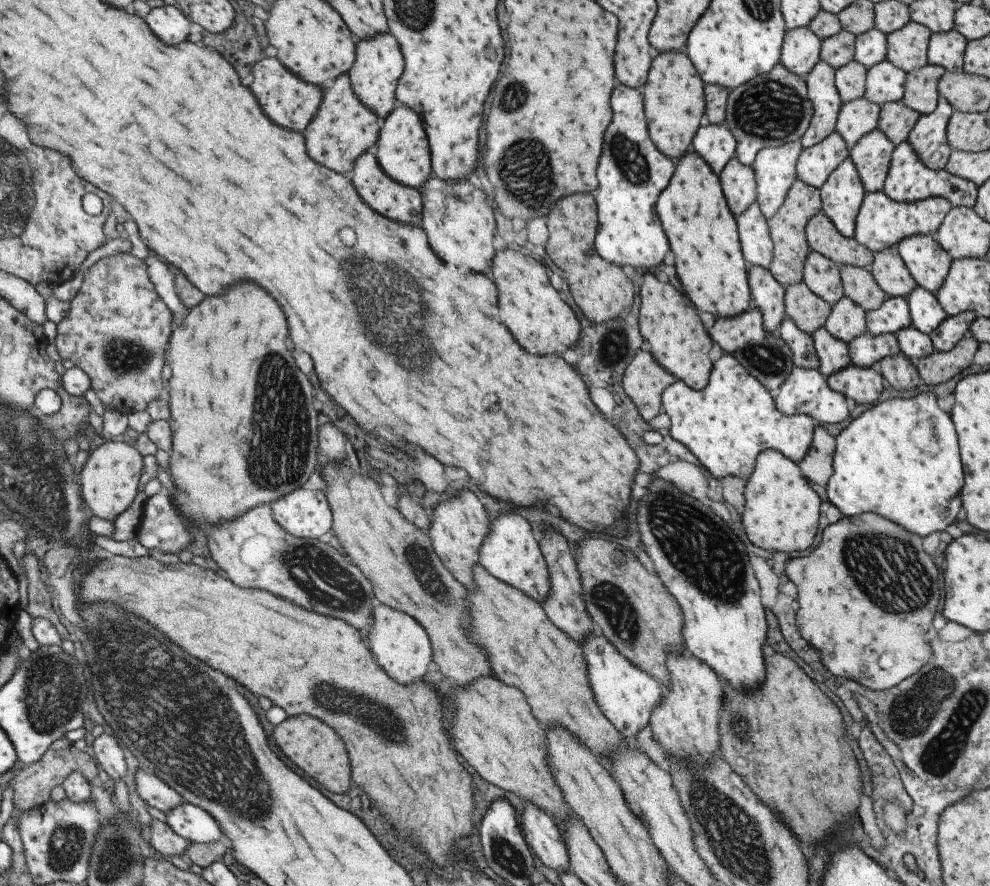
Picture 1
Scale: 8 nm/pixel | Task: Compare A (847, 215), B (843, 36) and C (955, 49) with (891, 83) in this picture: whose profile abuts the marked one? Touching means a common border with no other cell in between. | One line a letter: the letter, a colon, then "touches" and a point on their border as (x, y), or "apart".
A: apart
B: apart
C: apart

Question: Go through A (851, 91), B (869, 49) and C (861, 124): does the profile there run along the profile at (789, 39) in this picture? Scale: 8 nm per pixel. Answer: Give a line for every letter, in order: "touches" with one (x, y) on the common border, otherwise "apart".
A: apart
B: apart
C: apart

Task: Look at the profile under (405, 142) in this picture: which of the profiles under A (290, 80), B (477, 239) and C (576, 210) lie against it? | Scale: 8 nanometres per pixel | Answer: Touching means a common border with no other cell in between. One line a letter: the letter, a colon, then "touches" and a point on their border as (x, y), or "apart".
A: apart
B: touches (424, 181)
C: apart

